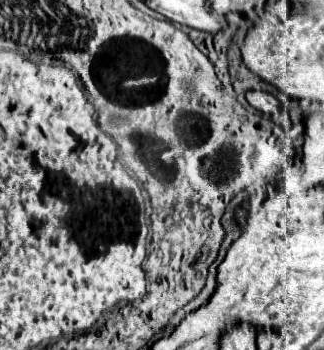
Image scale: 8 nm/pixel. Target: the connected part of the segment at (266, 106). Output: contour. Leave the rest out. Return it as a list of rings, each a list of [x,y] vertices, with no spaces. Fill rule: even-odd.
[[[247,91],[245,97],[247,97],[251,107],[255,107],[257,111],[261,111],[267,117],[275,117],[281,113],[279,99],[267,91]]]

